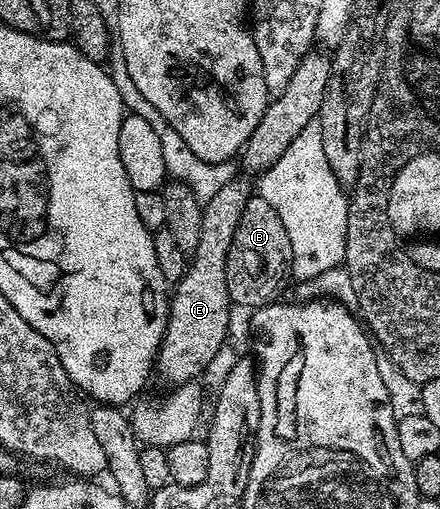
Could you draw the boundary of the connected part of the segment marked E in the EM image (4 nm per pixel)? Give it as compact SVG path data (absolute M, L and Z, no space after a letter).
M231 179L228 183L220 182L215 187L213 197L209 197L202 204L201 241L198 242L197 251L189 258L187 271L179 283L174 284L173 294L169 299L167 308L167 328L159 346L157 356L157 371L171 382L171 385L187 385L194 377L202 376L203 369L216 356L223 342L227 341L229 329L229 311L231 294L227 284L227 258L229 249L233 245L233 233L237 233L237 221L241 221L241 213L245 213L245 205L251 200L253 183L247 179Z

